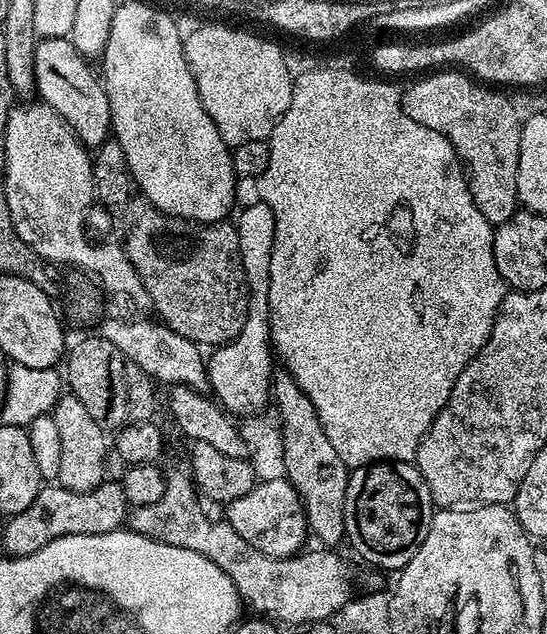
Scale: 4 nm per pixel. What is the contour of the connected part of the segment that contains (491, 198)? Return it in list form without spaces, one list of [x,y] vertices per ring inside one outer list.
[[[434,72],[419,78],[422,79],[410,91],[405,91],[406,113],[450,141],[464,167],[470,192],[480,212],[484,212],[492,224],[506,222],[519,205],[517,166],[520,164],[523,119],[518,118],[513,104],[504,95],[497,94],[502,92],[479,84],[465,73]]]

